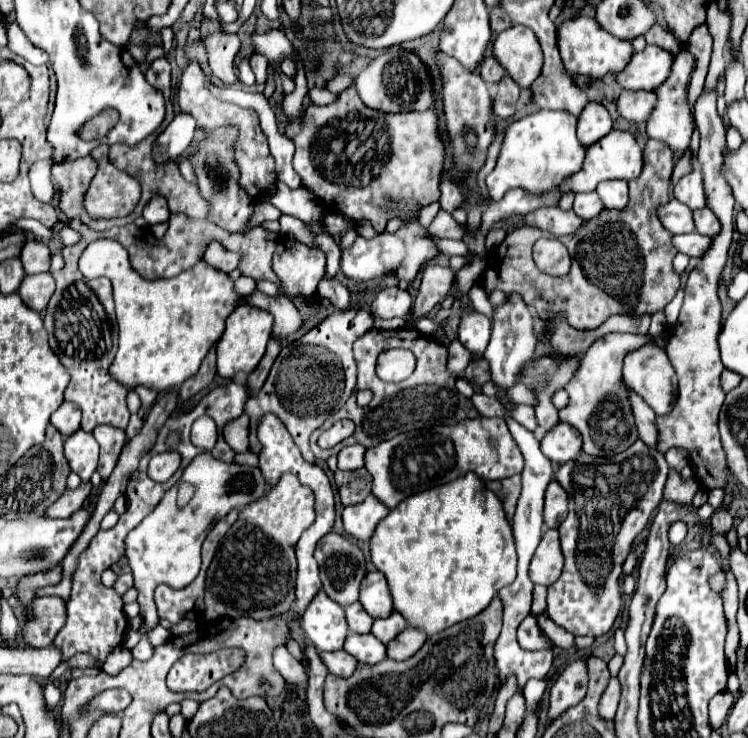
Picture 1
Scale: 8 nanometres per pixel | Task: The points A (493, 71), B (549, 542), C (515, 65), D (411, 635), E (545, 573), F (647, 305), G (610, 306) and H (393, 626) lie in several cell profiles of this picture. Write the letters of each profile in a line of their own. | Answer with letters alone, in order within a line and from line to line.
A
B E
C
D
F G
H

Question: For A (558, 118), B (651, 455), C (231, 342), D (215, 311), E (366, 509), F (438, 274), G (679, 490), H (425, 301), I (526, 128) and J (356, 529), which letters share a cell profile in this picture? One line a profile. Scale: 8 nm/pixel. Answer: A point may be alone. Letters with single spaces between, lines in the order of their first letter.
A I
B
C
D
E J
F H
G

